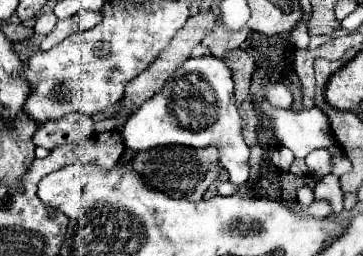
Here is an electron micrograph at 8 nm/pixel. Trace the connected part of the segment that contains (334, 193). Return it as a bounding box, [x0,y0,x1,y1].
[315,175,343,215]

